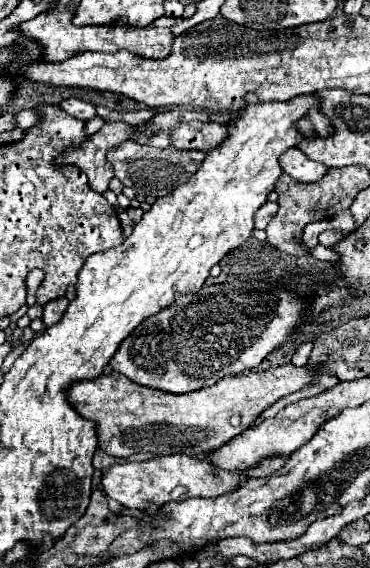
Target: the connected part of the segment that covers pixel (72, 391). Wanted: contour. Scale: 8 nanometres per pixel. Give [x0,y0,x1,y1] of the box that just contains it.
[68,364,314,458]

